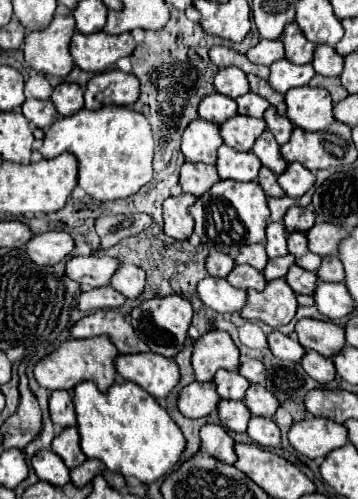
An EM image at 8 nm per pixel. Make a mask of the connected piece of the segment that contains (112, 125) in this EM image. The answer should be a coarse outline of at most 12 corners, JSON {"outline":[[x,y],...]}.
{"outline":[[126,106],[58,118],[38,152],[78,158],[96,200],[152,178],[154,138]]}

